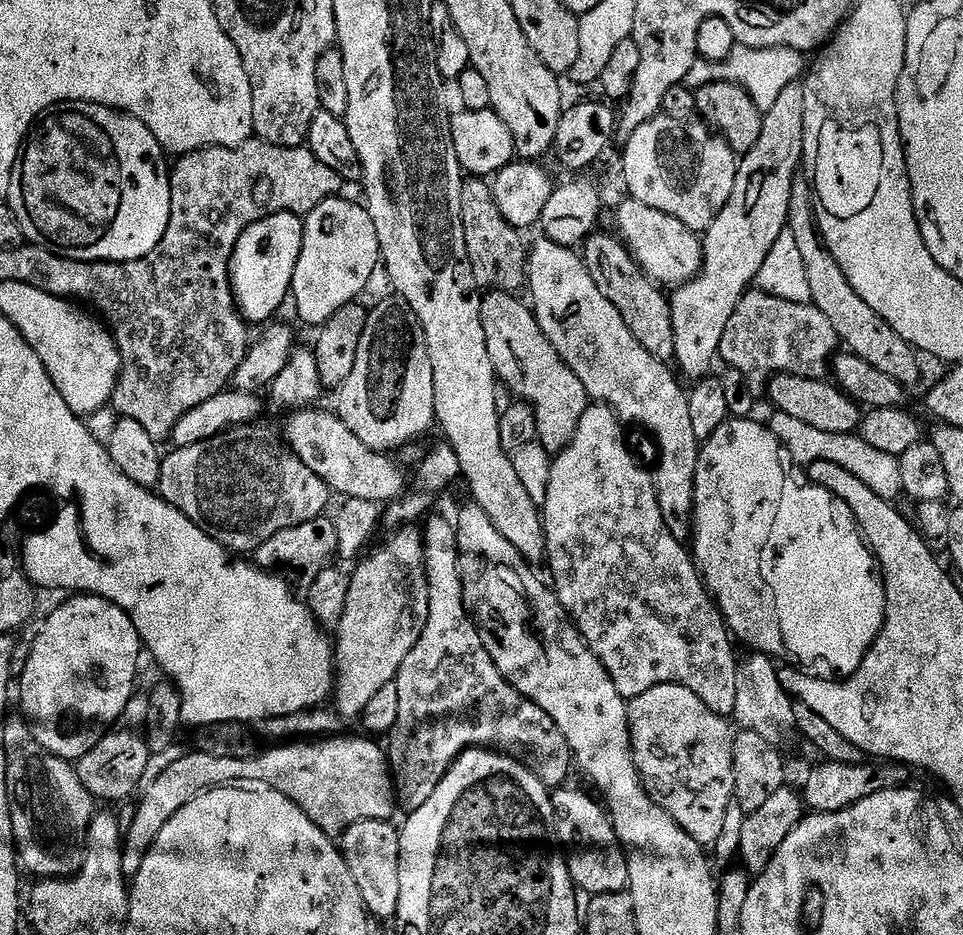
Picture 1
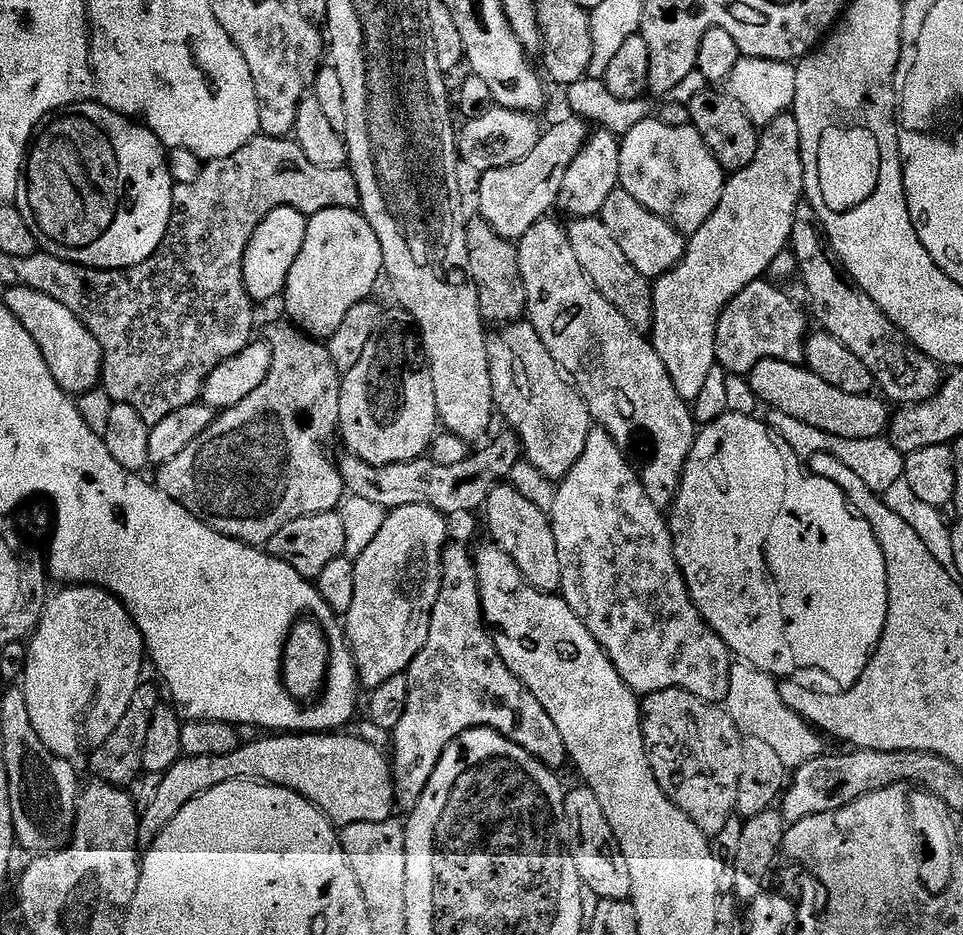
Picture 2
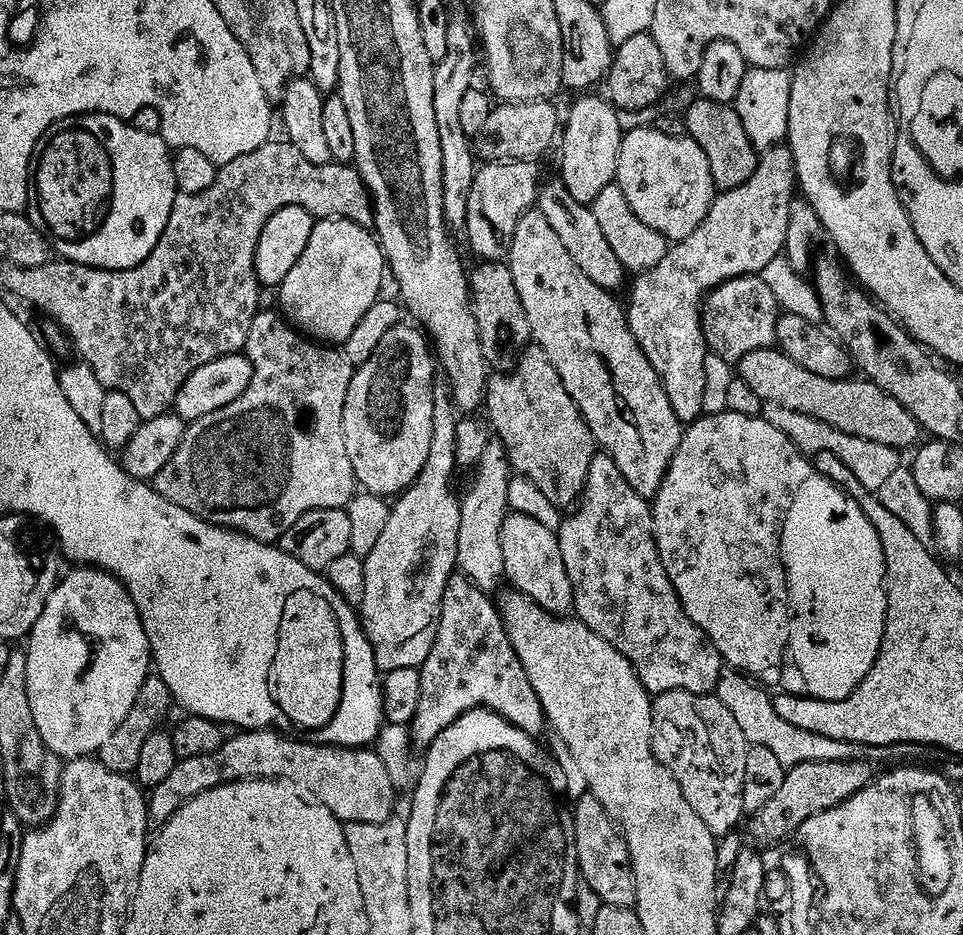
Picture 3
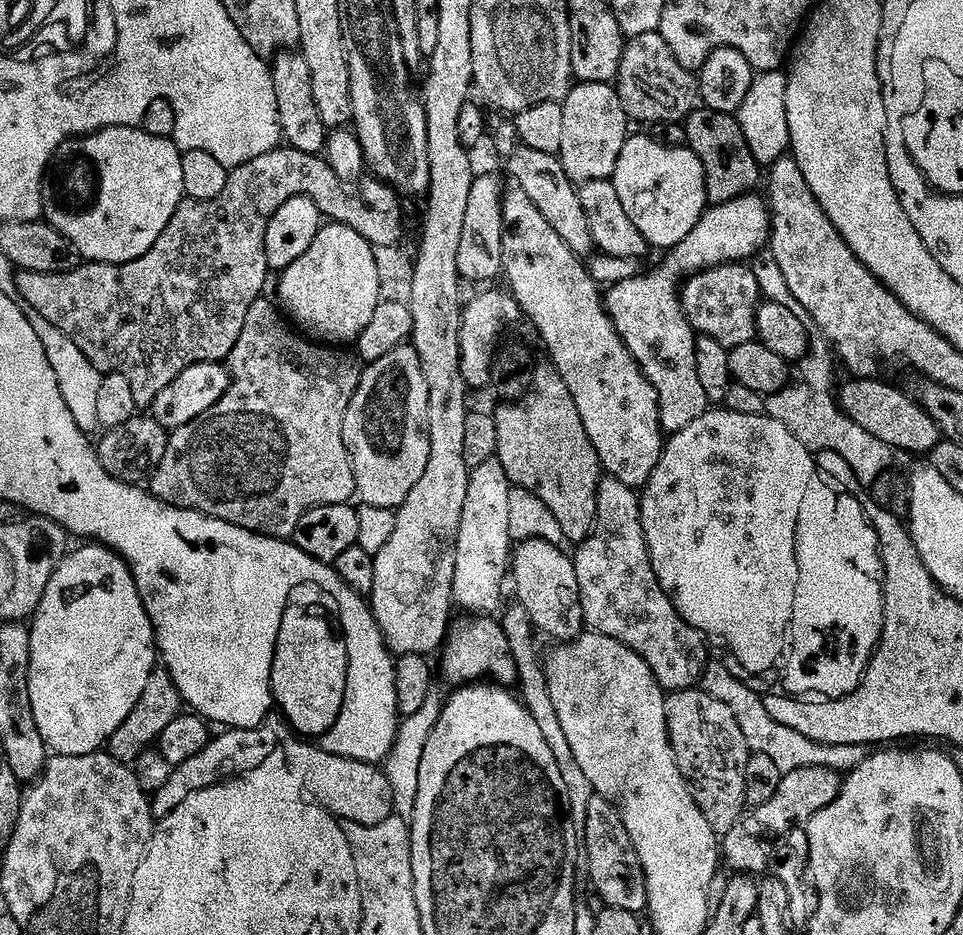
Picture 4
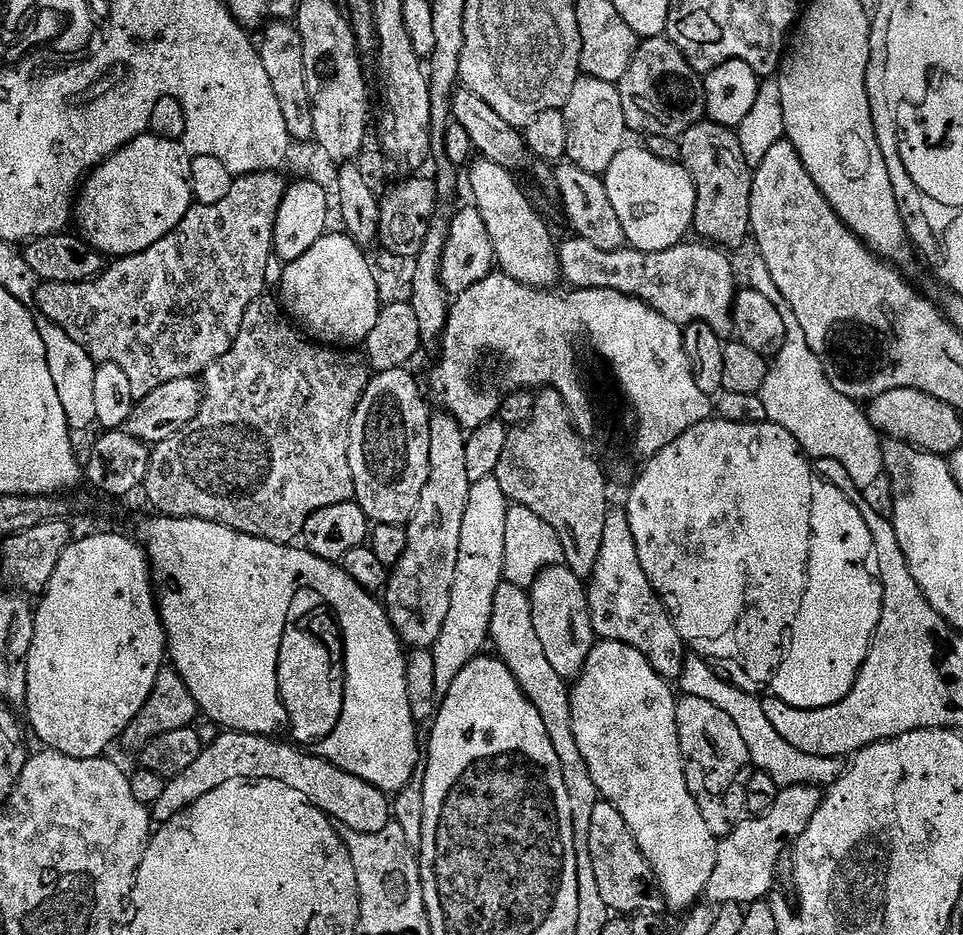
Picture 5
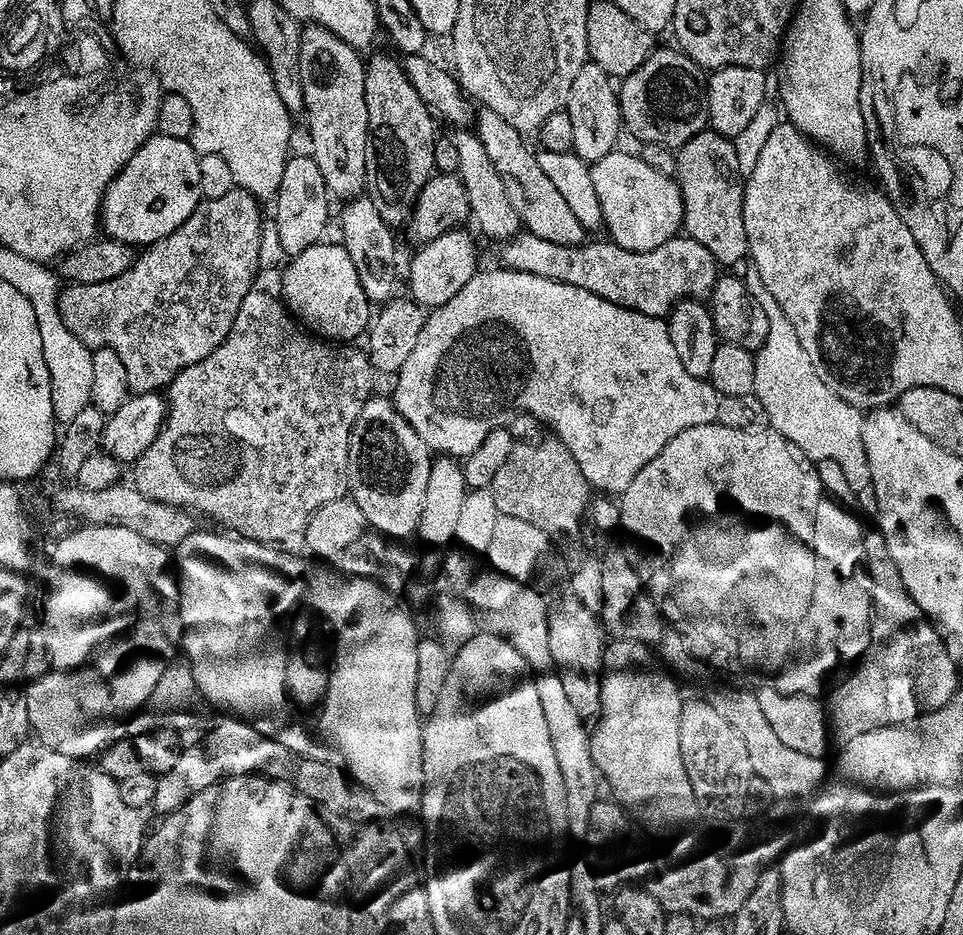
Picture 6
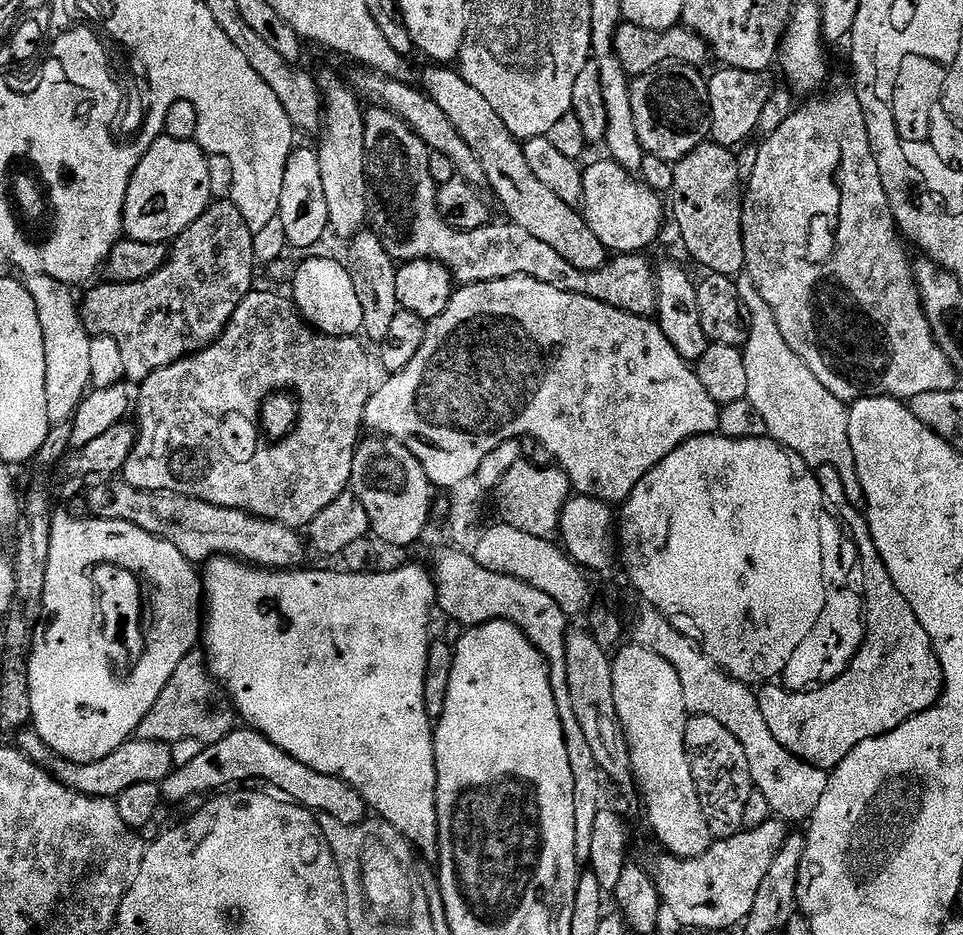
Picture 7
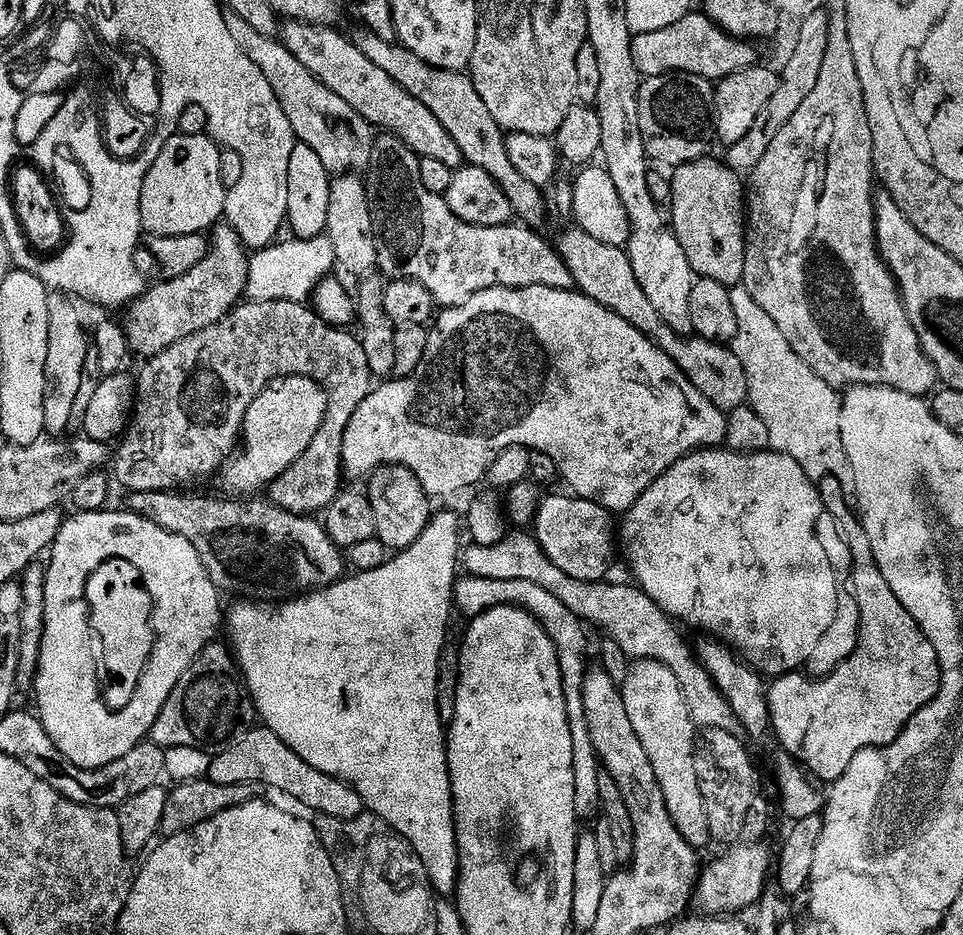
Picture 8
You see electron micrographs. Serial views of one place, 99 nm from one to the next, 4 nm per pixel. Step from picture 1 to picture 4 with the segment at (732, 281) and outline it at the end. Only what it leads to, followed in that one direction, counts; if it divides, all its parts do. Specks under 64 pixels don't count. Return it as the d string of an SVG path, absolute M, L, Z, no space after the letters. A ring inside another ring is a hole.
M756 195L739 196L738 199L726 204L711 205L698 222L698 226L694 226L694 230L690 230L690 234L686 234L686 238L682 238L682 242L678 242L678 246L674 246L665 255L668 257L661 262L660 268L654 269L653 272L645 271L634 278L626 278L626 282L611 285L604 296L604 306L608 310L608 317L612 319L612 325L616 327L622 342L639 362L644 376L656 391L656 405L660 408L660 425L665 433L686 430L690 422L702 418L702 414L710 408L706 390L702 390L702 381L698 378L696 361L698 336L692 331L684 308L680 305L682 285L689 274L704 272L708 268L717 268L723 264L748 262L756 253L765 251L772 235L772 218L768 211L767 199L763 195Z

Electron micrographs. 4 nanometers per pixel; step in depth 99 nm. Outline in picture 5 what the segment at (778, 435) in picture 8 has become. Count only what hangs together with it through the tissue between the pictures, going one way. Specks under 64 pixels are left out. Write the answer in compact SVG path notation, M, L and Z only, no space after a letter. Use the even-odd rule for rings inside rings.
M758 254L752 256L748 266L749 287L770 298L770 302L776 300L779 313L786 322L784 345L777 356L771 357L766 382L762 382L758 393L762 406L766 406L768 420L782 426L786 434L793 436L805 456L813 461L834 458L834 462L842 462L854 486L869 490L885 475L882 437L868 421L867 411L857 401L834 390L830 378L826 378L818 354L810 350L798 318L775 285L766 260Z

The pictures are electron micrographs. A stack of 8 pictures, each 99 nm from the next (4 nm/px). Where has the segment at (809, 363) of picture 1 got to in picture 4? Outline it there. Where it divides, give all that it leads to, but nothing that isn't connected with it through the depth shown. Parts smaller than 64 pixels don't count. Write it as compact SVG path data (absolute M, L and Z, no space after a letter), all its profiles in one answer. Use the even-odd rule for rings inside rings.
M747 263L723 264L689 275L682 285L680 305L692 331L714 338L726 349L753 343L756 335L756 310L762 303L759 284Z

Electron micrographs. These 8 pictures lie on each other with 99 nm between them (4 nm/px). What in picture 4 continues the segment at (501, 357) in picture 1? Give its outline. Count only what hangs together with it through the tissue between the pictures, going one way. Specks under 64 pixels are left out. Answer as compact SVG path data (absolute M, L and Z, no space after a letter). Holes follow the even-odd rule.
M543 363L535 365L529 390L522 399L501 403L500 409L495 409L498 426L495 458L506 470L510 484L522 490L530 490L530 494L538 494L538 498L542 498L542 502L546 502L548 509L554 513L554 518L558 518L558 526L562 526L565 541L569 545L579 546L592 535L596 527L596 495L600 489L602 469L594 442L590 442L590 434L586 434L586 426L582 426L578 406L574 406L574 398L570 390L566 390L562 374L552 363Z

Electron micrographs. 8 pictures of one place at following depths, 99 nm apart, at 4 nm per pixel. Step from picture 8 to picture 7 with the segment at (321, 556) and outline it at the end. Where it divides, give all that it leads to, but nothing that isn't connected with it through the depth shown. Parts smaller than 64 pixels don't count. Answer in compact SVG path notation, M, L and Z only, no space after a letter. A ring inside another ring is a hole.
M108 478L97 484L100 485L86 496L91 515L95 519L130 522L134 526L170 542L170 546L178 546L178 550L182 550L184 557L192 561L193 565L203 565L213 558L231 558L265 570L296 570L305 563L304 544L306 548L306 540L295 528L287 528L286 525L273 520L263 520L261 516L252 516L242 510L214 506L210 502L202 502L198 498L190 498L186 494L138 490L122 478Z

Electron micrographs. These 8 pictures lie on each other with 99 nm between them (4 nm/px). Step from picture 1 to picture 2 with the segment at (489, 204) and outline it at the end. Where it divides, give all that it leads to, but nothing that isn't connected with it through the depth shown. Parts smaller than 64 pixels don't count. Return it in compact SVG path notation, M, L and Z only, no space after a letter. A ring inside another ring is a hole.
M478 214L466 222L467 253L470 255L470 272L478 290L480 316L485 323L503 326L517 323L525 313L527 300L525 286L518 266L517 245L504 240Z

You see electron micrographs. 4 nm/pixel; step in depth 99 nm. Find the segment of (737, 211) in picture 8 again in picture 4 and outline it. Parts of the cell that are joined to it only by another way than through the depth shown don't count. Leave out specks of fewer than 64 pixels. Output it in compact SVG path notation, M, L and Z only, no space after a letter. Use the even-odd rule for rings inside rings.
M701 106L688 115L683 125L688 139L687 147L698 154L704 167L709 205L726 204L739 196L749 195L759 180L761 183L762 166L754 158L746 142L746 134L742 134L740 121L733 113L715 112Z

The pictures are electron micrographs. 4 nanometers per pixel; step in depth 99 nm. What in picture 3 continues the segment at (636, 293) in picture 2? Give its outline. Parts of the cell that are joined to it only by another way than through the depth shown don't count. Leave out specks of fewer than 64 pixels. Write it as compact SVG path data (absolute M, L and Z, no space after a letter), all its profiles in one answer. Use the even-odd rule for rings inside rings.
M555 179L549 184L541 183L539 185L539 212L544 215L546 222L550 222L550 226L554 226L554 234L558 234L562 246L566 246L566 250L570 250L570 258L574 258L574 262L578 262L582 274L586 274L586 278L590 278L590 282L602 286L607 292L619 293L618 290L626 279L626 273L622 262L618 262L618 254L614 254L610 242L606 242L606 234L602 234L602 226L598 226L598 218L594 218L589 205L578 202L578 198L574 198L574 194L570 194L570 190L566 190L563 179Z

